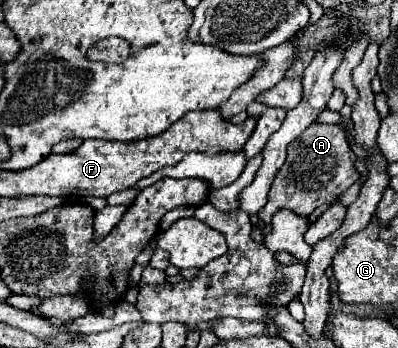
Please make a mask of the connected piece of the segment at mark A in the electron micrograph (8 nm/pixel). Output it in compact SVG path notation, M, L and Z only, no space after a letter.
M312 123L296 141L290 143L286 163L278 171L268 193L268 203L260 209L258 219L270 223L272 213L278 209L290 209L308 217L316 207L336 203L336 199L358 181L358 177L360 175L354 169L354 153L350 151L344 129L340 125Z

